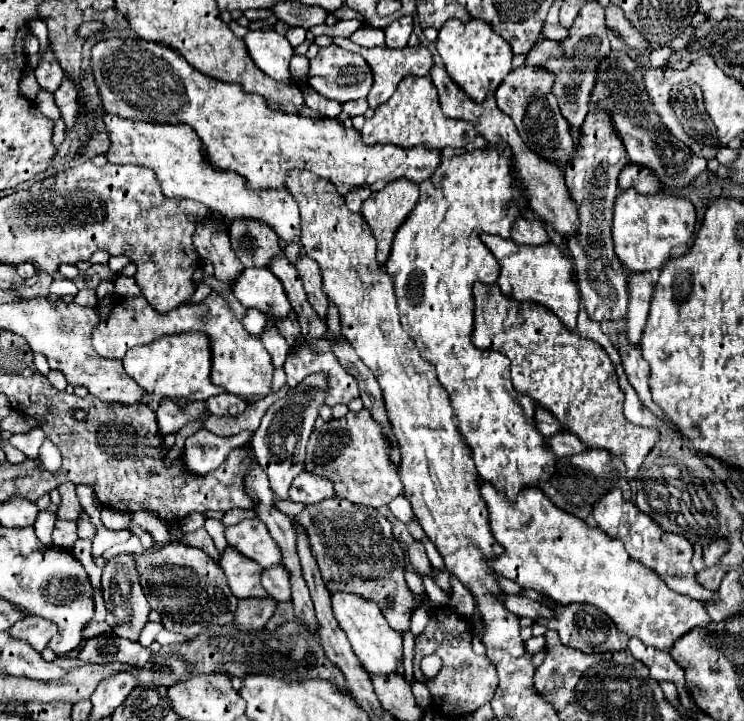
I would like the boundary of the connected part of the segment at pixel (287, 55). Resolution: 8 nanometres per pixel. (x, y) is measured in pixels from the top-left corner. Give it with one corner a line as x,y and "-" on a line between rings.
253,30
245,38
249,56
257,64
259,70
263,70
267,76
271,76
277,82
291,82
293,74
289,68
293,46
289,40
277,32
261,32

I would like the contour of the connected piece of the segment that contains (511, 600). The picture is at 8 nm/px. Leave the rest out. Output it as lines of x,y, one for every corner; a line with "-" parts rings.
507,596
503,602
505,602
505,608
509,612
513,612
517,616
529,616
531,620
535,620
535,618
549,618
549,614
551,614
551,610
543,608
541,604
533,602
531,598
525,598
525,596
523,598
521,596

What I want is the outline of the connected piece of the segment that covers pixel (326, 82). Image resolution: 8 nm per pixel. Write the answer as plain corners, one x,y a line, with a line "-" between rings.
325,46
319,48
319,54
309,60
309,76
307,76
309,86
319,92
325,98
337,100
337,102
349,102
349,100
359,100
359,98
367,98
371,84
373,84
373,74
369,64
363,60
363,56
347,52
339,46

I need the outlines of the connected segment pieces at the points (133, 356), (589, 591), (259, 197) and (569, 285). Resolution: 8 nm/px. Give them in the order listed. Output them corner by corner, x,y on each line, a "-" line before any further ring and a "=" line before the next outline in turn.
185,332
185,334
169,334
161,336
155,342
147,346
131,348
123,358
125,372
149,392
149,396
143,400
153,410
159,406
159,400
163,396
169,396
177,400
179,396
185,396
187,400
207,400
211,396
217,396
225,392
221,386
213,386
209,374
211,374
211,346
209,336
203,332
=
481,482
481,496
489,508
491,532
505,546
505,554
489,564
497,574
515,580
521,588
537,590
557,604
581,602
597,606
609,614
617,630
663,652
669,652
673,642
689,630
709,626
711,618
705,604
669,590
653,570
633,562
621,542
565,514
565,510
557,510
541,490
523,490
515,502
509,502
491,484
=
105,114
103,122
111,136
111,148
107,152
107,160
111,164
127,162
147,166
157,174
167,198
197,200
227,222
241,218
261,220
269,224
285,244
299,242
299,206
289,190
247,190
245,180
239,174
209,166
209,160
201,150
201,142
197,142
197,134
193,134
189,126
135,122
113,114
=
487,234
481,240
493,252
493,256
497,258
501,266
501,276
497,284
505,292
505,296
519,302
525,302
525,300
537,302
553,310
553,314
557,314
557,318
561,318
561,322
569,330
575,330
581,296
579,296
577,278
575,278
575,262
571,254
565,254
553,242
547,242
541,246
521,246
513,240
505,240
501,236
487,236

